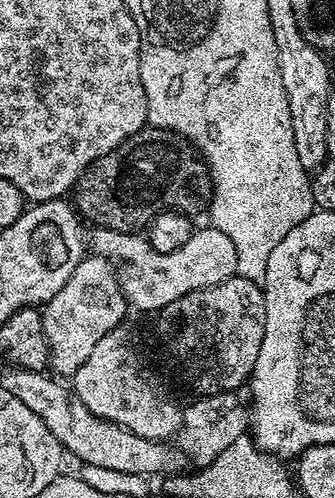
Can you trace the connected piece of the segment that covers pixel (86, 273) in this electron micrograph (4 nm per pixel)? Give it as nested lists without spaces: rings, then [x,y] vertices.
[[[86,256],[82,259],[78,268],[74,268],[70,280],[66,280],[62,292],[58,292],[58,296],[51,298],[42,307],[51,369],[56,369],[57,375],[75,376],[78,368],[86,364],[90,352],[94,352],[98,340],[117,329],[123,323],[120,321],[124,313],[129,313],[129,310],[128,301],[124,299],[120,287],[117,267],[99,256]]]

